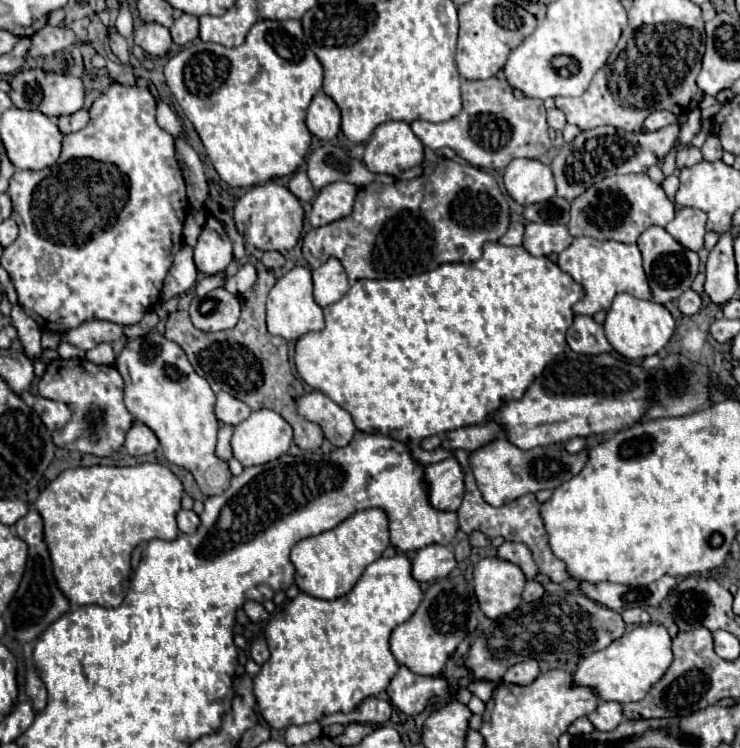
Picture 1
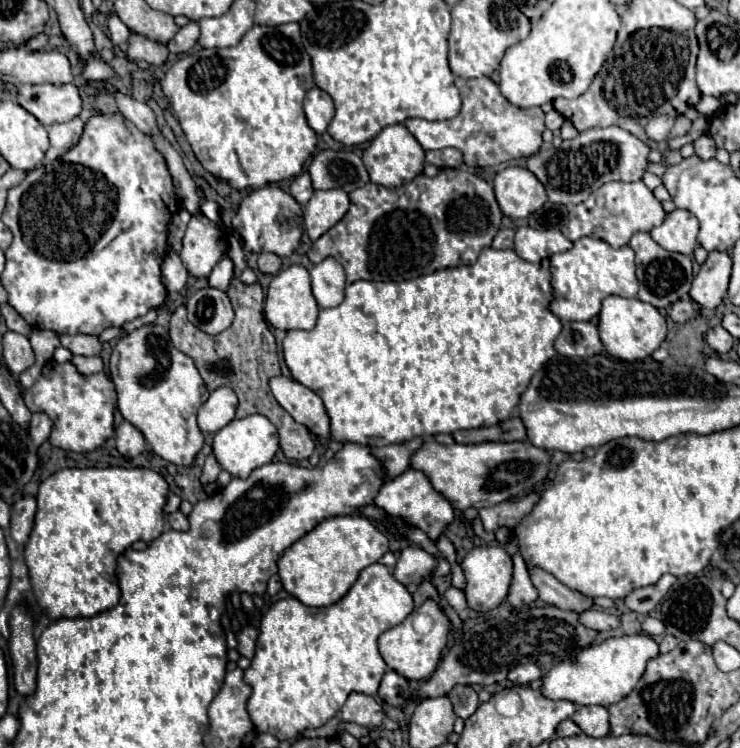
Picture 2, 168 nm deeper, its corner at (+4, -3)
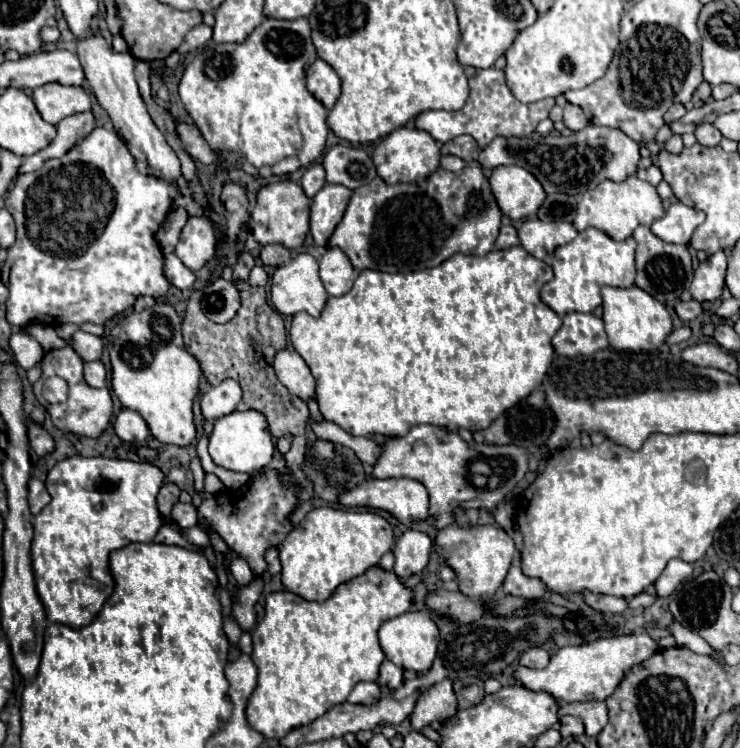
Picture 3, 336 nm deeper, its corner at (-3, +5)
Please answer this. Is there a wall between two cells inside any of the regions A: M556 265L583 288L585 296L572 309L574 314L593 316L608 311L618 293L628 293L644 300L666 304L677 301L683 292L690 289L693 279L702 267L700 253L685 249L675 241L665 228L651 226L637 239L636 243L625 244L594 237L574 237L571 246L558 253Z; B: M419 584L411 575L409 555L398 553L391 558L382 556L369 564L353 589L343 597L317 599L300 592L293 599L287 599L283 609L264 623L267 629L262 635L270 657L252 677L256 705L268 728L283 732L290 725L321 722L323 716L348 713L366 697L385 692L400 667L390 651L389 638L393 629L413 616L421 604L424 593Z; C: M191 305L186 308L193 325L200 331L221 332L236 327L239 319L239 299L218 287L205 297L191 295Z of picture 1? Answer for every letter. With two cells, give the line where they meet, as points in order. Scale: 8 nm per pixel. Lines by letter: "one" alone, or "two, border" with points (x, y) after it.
A: two, border (636, 243), (641, 254), (641, 265), (652, 299)
B: one
C: one

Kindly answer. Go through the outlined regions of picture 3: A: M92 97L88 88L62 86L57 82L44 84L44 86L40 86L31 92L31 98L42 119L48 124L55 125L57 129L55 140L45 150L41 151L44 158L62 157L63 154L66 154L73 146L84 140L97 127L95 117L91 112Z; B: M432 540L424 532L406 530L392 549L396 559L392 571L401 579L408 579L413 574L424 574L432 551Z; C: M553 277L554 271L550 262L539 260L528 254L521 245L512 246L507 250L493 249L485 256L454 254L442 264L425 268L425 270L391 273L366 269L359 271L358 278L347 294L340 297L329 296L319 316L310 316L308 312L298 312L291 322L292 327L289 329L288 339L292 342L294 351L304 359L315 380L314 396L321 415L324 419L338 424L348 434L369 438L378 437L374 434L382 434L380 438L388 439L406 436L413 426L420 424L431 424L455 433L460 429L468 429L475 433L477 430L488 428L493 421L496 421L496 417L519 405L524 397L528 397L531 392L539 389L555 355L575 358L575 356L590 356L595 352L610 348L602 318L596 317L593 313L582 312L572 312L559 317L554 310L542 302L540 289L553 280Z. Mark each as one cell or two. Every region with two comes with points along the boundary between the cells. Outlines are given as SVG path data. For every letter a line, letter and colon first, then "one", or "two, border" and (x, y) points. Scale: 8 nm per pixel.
A: two, border (90, 111), (73, 113), (64, 117), (55, 125)
B: one
C: two, border (561, 317), (560, 326), (550, 341), (555, 354)

